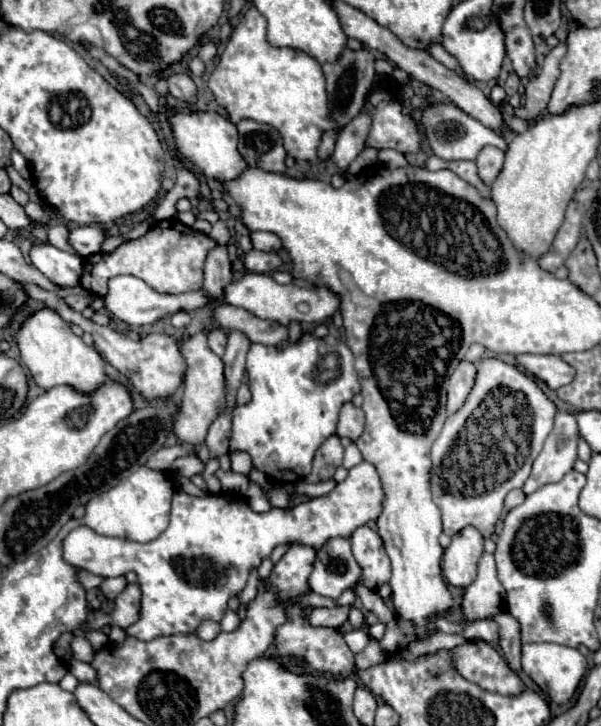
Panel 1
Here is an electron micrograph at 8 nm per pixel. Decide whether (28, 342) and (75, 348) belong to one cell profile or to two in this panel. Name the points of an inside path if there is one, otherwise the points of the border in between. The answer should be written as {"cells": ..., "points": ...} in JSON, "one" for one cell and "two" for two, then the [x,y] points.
{"cells":"one","points":[[34,348],[69,357]]}

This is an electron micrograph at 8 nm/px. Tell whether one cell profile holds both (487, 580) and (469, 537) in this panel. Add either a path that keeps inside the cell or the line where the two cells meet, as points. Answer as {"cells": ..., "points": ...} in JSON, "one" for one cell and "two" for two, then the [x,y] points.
{"cells":"two","points":[[464,590],[467,587],[469,587],[469,585],[473,583],[473,581],[476,579],[478,560],[481,558],[481,555],[484,552]]}

